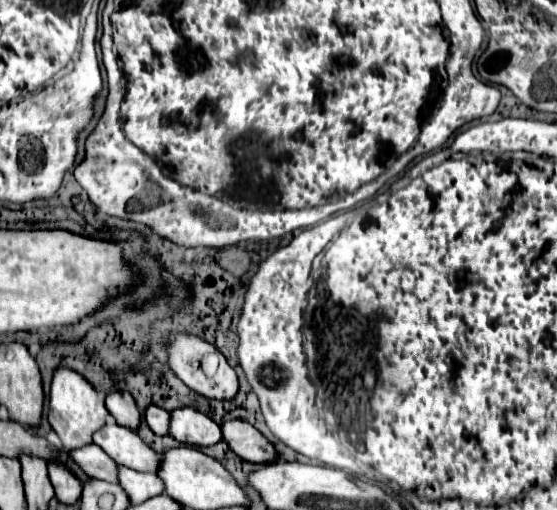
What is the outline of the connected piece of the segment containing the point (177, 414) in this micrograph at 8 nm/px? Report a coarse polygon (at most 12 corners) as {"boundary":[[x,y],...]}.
{"boundary":[[193,407],[171,413],[171,437],[195,447],[223,439],[221,427]]}

